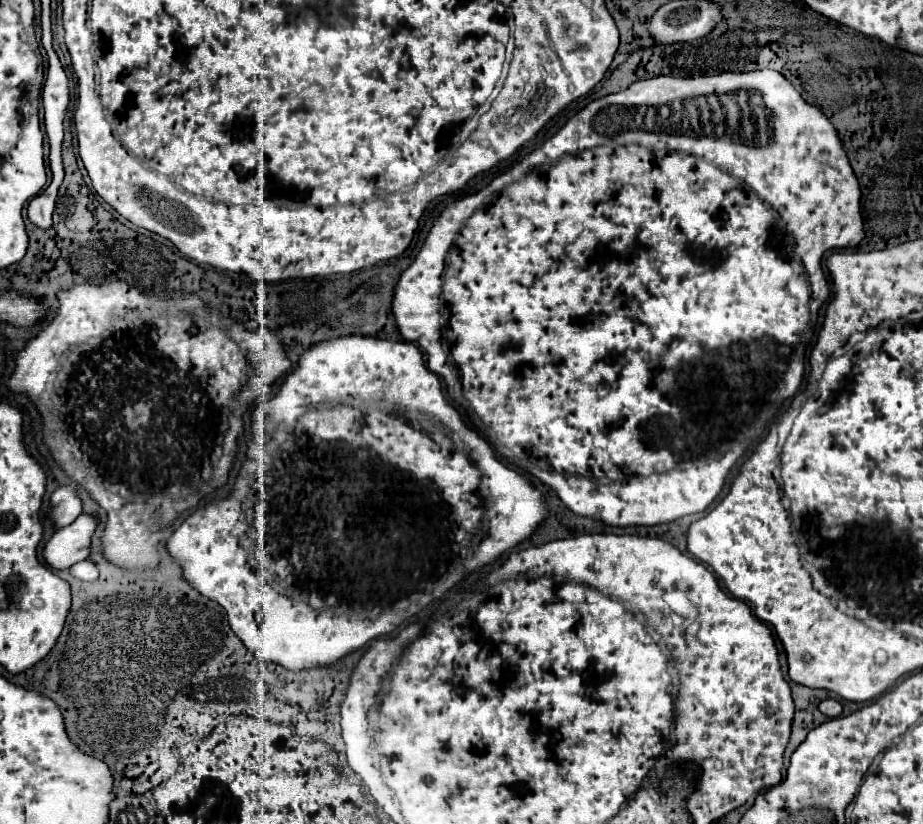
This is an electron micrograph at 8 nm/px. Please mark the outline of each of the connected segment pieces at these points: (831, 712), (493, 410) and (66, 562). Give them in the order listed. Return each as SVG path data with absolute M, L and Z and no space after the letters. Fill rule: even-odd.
M825 699L819 703L819 711L827 717L839 717L841 715L841 703L835 699Z
M761 69L751 73L721 73L713 77L711 75L701 75L701 77L661 75L661 77L637 81L619 93L611 93L591 101L587 107L575 113L551 139L547 139L541 147L533 149L521 161L513 163L505 173L495 177L487 187L479 189L475 195L467 195L459 201L447 203L445 209L439 213L439 217L433 219L433 227L419 255L401 273L393 289L391 313L395 317L399 335L405 341L411 341L423 349L423 353L427 355L427 367L445 381L449 395L453 391L451 375L455 375L457 405L469 403L469 409L485 427L489 435L487 441L493 445L495 453L499 453L511 465L527 471L543 485L551 487L557 493L557 497L565 503L565 507L571 509L575 515L595 517L595 519L601 519L605 525L615 525L615 527L673 523L685 515L701 513L709 507L709 503L713 503L713 499L721 493L725 485L725 477L731 473L737 459L741 459L747 447L765 431L765 427L779 411L781 403L799 391L805 375L803 335L811 321L811 315L807 309L809 291L811 291L811 299L815 301L821 295L829 295L829 283L821 269L821 259L829 249L857 247L863 241L863 237L865 237L865 229L863 229L863 217L861 217L861 187L849 165L839 133L831 125L829 117L819 107L809 105L781 73L771 69ZM739 87L747 87L747 91L751 89L759 91L763 97L763 105L773 115L769 121L771 135L767 145L731 141L731 133L725 131L727 129L725 125L729 125L727 113L725 113L725 97L731 95L731 91L739 91ZM699 95L715 95L715 99L719 99L719 111L715 111L715 123L723 127L725 137L683 135L683 133L699 133ZM651 131L671 131L671 135L659 137L659 135L651 135ZM651 139L655 139L659 147L651 147ZM777 217L779 217L779 225L785 227L781 231L775 231ZM783 233L787 239L791 235L789 243L783 241ZM439 297L445 299L445 311L447 311L447 323L443 327L441 327L441 313L439 313ZM601 477L609 477L609 481L613 483L601 485L597 481Z
M79 515L71 525L55 531L43 549L43 557L53 569L69 569L71 565L89 557L91 535L97 529L97 519Z

